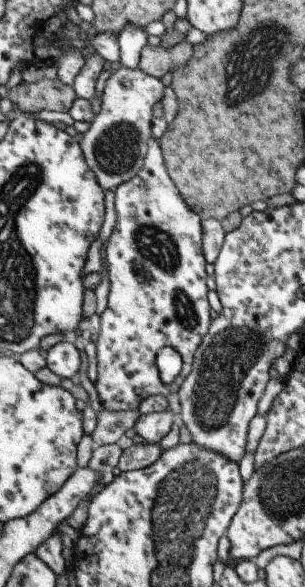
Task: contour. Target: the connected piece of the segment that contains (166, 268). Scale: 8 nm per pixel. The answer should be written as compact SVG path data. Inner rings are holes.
M151 136L147 141L147 150L143 157L143 164L140 171L128 181L121 183L116 190L114 190L114 214L116 215L116 224L112 226L112 233L106 240L102 247L103 259L108 262L108 282L110 283L110 290L108 290L108 303L106 304L106 310L99 314L100 326L97 331L94 332L93 340L96 344L96 382L94 387L100 405L109 412L121 412L121 411L132 411L137 410L138 404L147 397L160 394L165 398L167 394L176 393L177 389L181 386L183 379L190 373L192 358L197 347L200 345L201 339L206 335L208 326L210 325L210 316L208 316L209 305L207 302L206 294L208 288L205 286L206 274L204 261L201 252L201 231L200 224L201 220L198 219L196 214L190 211L190 208L186 206L184 200L180 197L178 190L174 187L172 180L166 173L163 157L159 142L154 140ZM163 348L172 348L181 357L181 370L178 376L172 380L169 384L162 383L159 378L155 366L155 355Z

